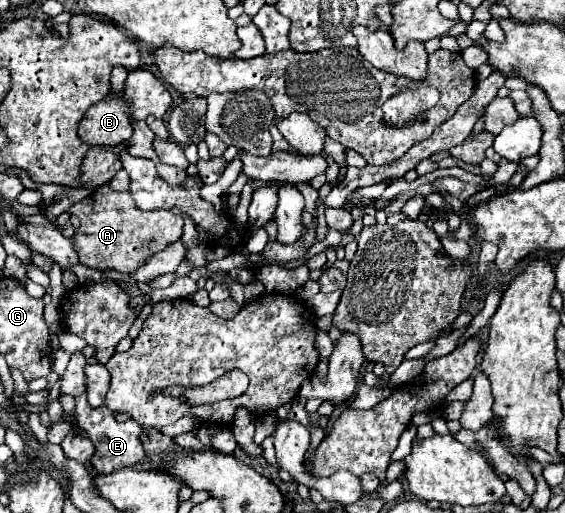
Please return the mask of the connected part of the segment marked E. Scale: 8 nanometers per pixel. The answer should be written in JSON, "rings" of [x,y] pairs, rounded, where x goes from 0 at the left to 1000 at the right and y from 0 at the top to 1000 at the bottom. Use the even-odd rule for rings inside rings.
{"rings":[[[138,770],[135,774],[135,793],[131,793],[131,832],[149,844],[156,856],[163,856],[170,879],[166,879],[166,891],[163,891],[163,910],[181,922],[181,926],[191,926],[205,914],[219,914],[219,910],[234,910],[241,906],[244,899],[255,895],[255,871],[248,864],[248,840],[251,832],[244,825],[202,825],[202,805],[188,793],[188,789],[177,789],[177,793],[159,793],[152,770]]]}

